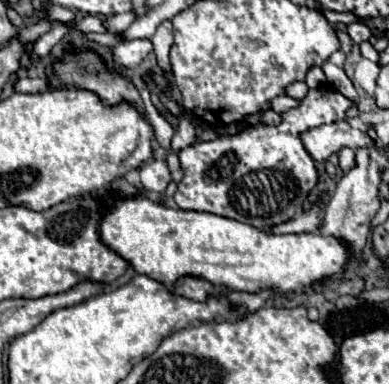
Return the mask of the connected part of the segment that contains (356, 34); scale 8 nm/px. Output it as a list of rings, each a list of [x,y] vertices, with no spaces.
[[[353,23],[353,25],[349,25],[347,33],[351,35],[351,39],[353,39],[355,43],[369,41],[369,37],[371,37],[371,31],[369,31],[369,27],[367,27],[367,25],[363,25],[363,23]]]

